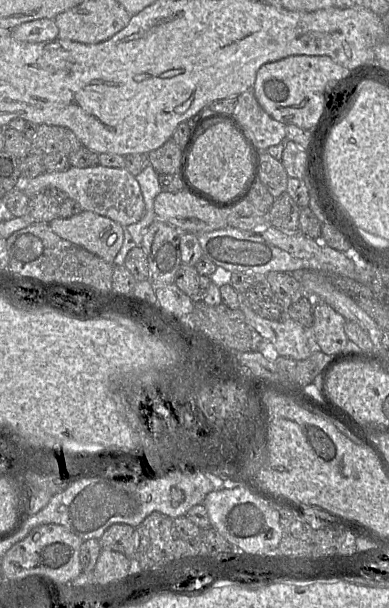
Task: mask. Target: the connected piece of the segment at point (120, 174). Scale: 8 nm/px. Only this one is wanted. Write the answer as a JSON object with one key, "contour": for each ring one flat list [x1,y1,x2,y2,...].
{"contour":[[100,164,87,168,69,166,64,171,48,172,34,178,19,178,16,190,31,196,49,188,64,191,70,199,75,200,82,211,92,211,110,218,123,227,139,221,145,211,144,199,136,178,126,168,106,167]]}

